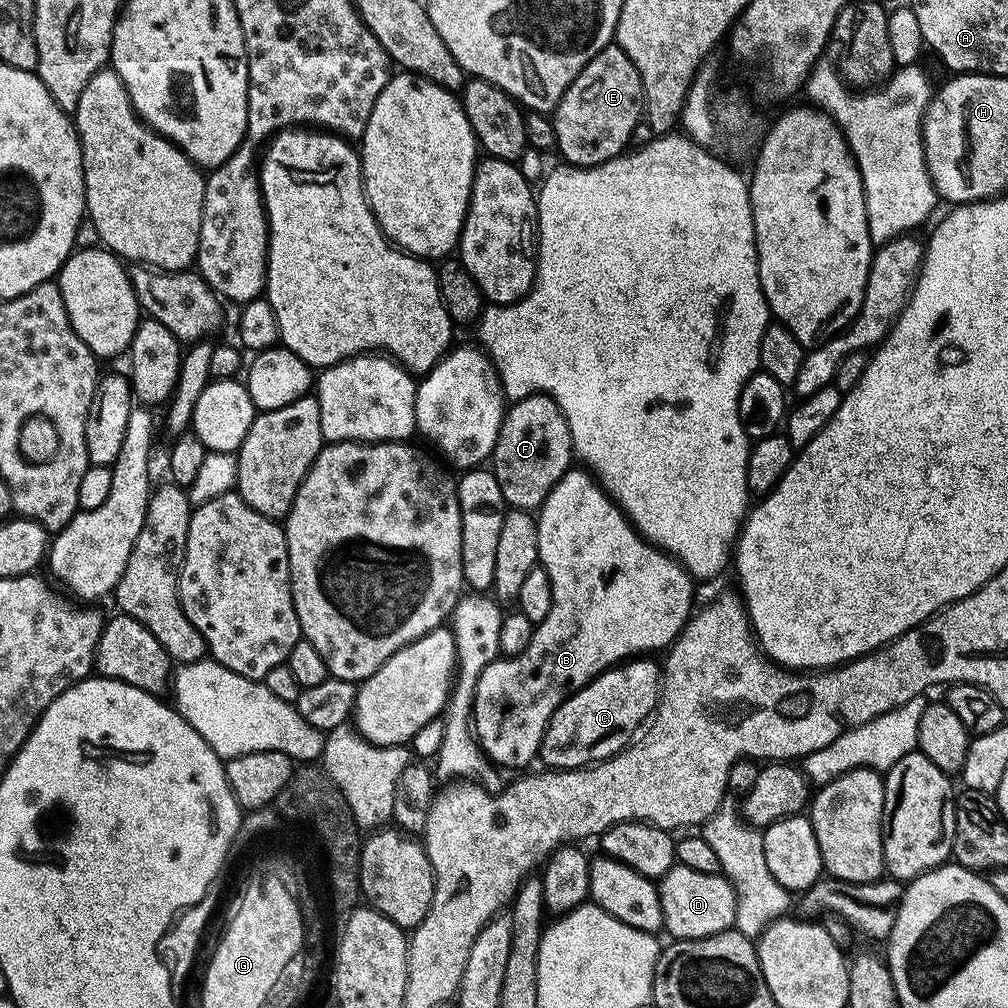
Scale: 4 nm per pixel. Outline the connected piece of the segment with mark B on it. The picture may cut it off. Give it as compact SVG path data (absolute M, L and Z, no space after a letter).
M587 470L567 472L562 478L562 482L558 482L558 486L554 486L554 490L550 494L550 498L546 498L543 508L539 509L538 523L540 529L538 534L539 563L550 574L550 582L554 586L554 606L550 610L550 618L546 618L546 622L538 625L534 638L530 642L530 650L526 650L521 656L499 658L486 669L478 682L476 704L473 707L475 737L488 760L504 770L507 770L506 768L524 768L532 759L535 761L539 757L540 747L544 741L544 731L547 730L548 723L552 721L553 714L566 703L569 696L581 692L587 684L592 684L602 673L608 672L611 668L619 668L627 661L648 658L656 654L652 652L662 651L661 653L663 653L665 650L671 649L672 645L684 633L684 627L688 625L694 615L692 599L696 596L697 585L687 570L676 560L673 560L667 552L657 548L655 544L648 543L633 528L631 520L620 511L620 505L601 488L600 481L591 472Z

